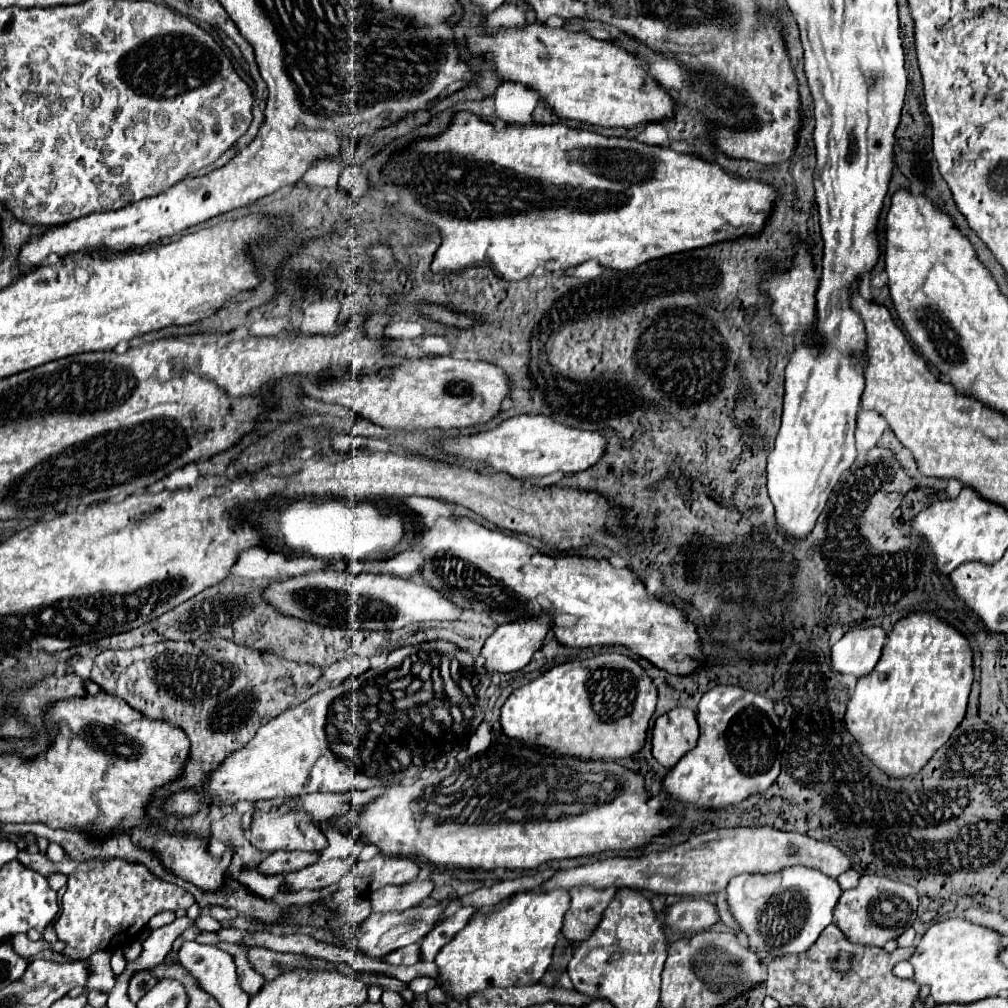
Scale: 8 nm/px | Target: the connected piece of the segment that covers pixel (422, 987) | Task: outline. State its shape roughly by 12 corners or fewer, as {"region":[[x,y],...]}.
{"region":[[427,976],[413,978],[409,988],[413,994],[427,994],[437,982]]}

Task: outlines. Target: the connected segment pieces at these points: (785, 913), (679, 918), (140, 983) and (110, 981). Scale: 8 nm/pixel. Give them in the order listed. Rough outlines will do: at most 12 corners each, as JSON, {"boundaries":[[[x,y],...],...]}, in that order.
{"boundaries":[[[741,874],[727,904],[747,946],[803,954],[833,922],[835,878]],[[681,900],[659,912],[663,926],[685,934],[719,922],[709,900]],[[149,974],[129,980],[129,1000],[137,1002],[157,980]],[[109,950],[97,952],[87,962],[93,972],[87,988],[111,992],[115,974]]]}

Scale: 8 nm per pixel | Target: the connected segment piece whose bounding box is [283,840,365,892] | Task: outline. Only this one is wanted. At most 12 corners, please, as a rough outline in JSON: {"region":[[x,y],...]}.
{"region":[[357,840],[347,860],[315,862],[287,874],[289,892],[321,890],[337,884],[365,844]]}

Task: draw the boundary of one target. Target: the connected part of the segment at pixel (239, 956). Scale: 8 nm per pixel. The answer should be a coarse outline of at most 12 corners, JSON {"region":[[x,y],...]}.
{"region":[[217,944],[235,958],[239,986],[255,996],[265,984],[237,944]]}

